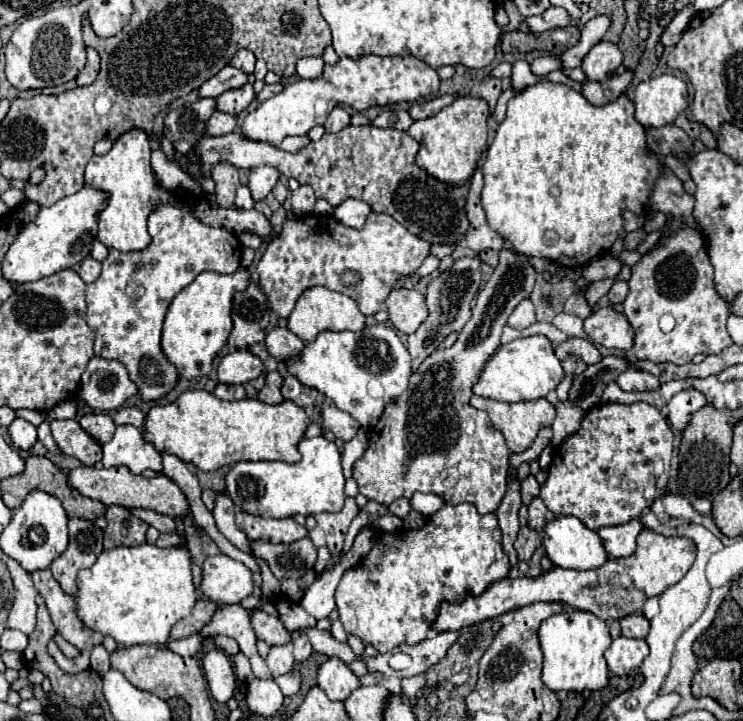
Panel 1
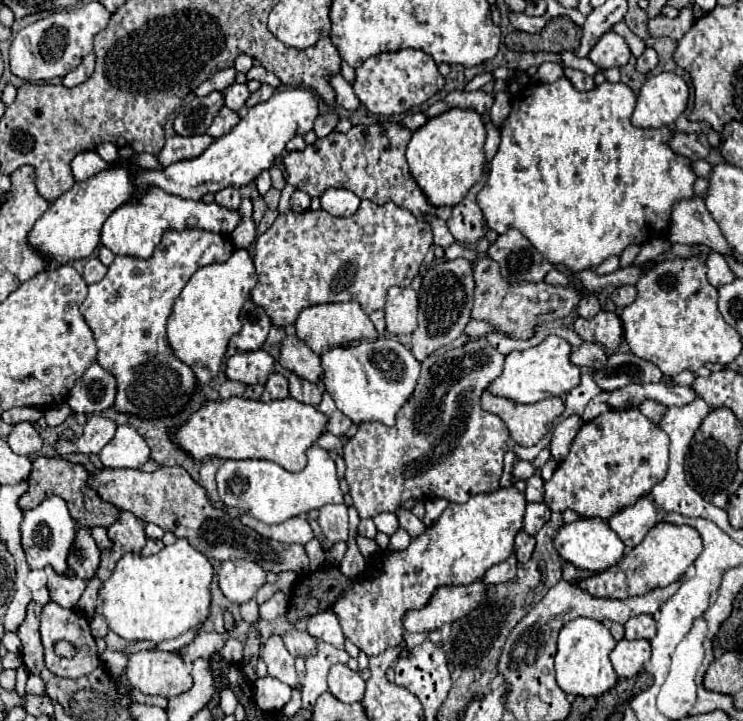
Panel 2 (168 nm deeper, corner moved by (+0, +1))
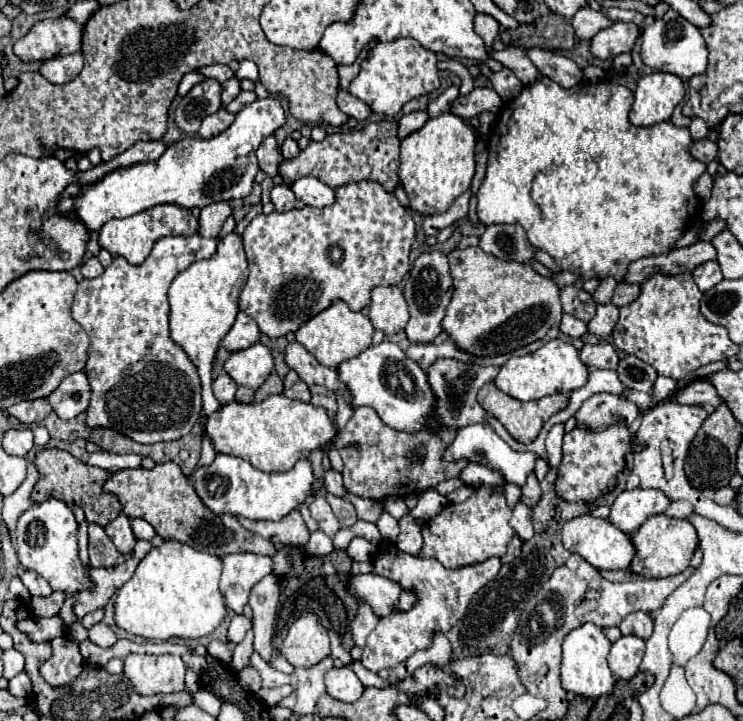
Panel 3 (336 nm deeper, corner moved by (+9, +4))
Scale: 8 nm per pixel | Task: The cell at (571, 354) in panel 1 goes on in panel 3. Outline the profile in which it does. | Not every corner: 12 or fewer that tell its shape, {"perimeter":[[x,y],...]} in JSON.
{"perimeter":[[585,344],[581,360],[589,368],[617,368],[611,344]]}

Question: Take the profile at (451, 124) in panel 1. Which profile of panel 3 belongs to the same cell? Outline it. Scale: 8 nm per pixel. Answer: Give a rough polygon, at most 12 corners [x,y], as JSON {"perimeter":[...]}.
{"perimeter":[[445,112],[401,140],[409,208],[445,212],[475,174],[475,132]]}

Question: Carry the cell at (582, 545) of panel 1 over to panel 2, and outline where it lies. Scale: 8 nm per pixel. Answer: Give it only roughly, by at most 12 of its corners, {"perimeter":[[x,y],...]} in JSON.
{"perimeter":[[600,519],[562,525],[554,547],[566,563],[604,571],[624,543]]}

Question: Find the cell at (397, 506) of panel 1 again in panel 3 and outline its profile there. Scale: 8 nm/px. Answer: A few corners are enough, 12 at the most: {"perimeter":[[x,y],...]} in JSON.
{"perimeter":[[413,516],[399,520],[397,548],[417,556],[423,548],[421,526]]}

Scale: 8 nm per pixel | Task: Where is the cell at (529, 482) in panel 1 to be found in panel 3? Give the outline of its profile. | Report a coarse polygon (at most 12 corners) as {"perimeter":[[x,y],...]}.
{"perimeter":[[529,474],[521,502],[533,508],[541,498],[539,480]]}

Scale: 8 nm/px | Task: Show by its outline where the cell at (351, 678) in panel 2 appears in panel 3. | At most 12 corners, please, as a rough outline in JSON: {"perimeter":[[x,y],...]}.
{"perimeter":[[347,666],[331,668],[325,686],[333,698],[357,702],[363,684]]}

